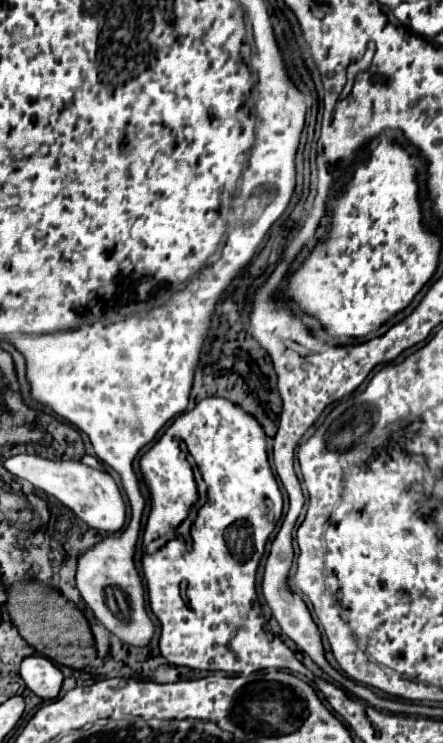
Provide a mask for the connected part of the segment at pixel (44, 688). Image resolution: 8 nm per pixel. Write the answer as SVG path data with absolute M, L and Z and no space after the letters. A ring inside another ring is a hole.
M26 657L20 665L20 675L26 687L44 701L52 701L58 697L64 679L62 671L46 657Z

